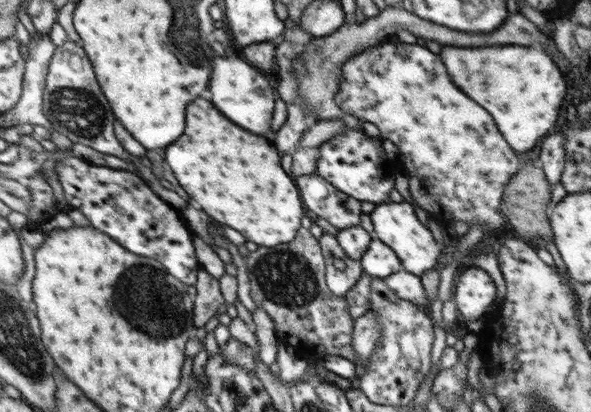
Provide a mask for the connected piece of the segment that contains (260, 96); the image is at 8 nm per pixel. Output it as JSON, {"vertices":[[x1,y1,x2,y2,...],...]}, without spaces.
{"vertices":[[227,52,226,57,219,57,213,60,213,76,209,82,211,90,211,102,235,124,241,128,253,132,253,134,267,134,271,130,273,107,275,106,275,94,269,84,269,80,263,72,251,66,247,61]]}

